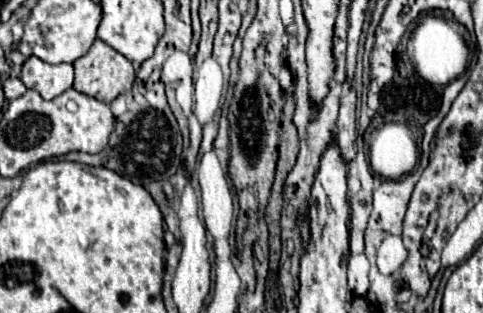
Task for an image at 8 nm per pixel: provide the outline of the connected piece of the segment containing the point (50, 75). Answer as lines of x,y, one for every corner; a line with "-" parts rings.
30,56
22,64
20,80
26,88
36,90
44,100
52,100
72,88
74,68
72,64
48,64
36,56

